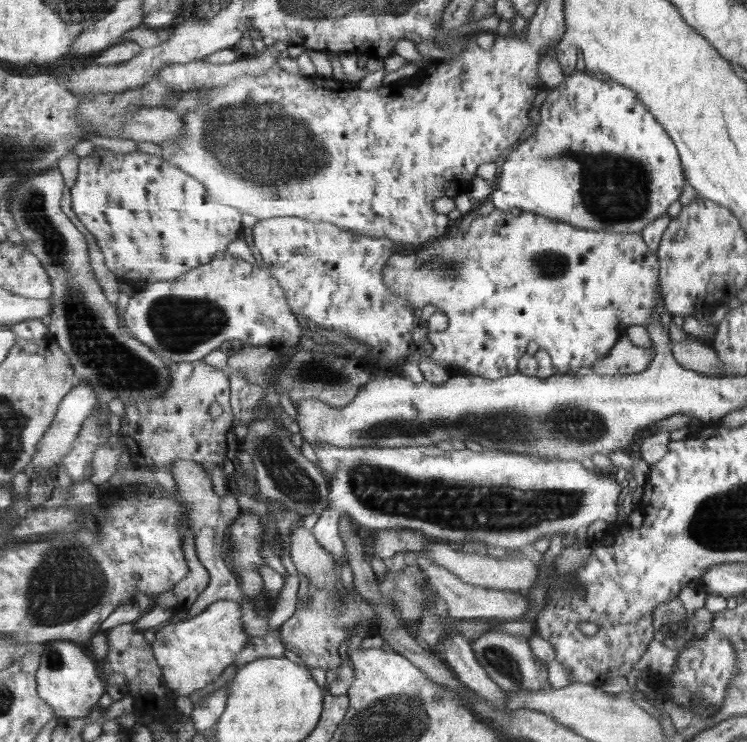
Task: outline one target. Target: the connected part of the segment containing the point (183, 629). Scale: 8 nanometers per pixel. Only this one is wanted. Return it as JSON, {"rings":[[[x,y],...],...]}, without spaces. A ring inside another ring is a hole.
{"rings":[[[217,601],[201,614],[186,621],[161,626],[155,631],[154,653],[162,666],[171,690],[179,696],[207,688],[215,682],[227,666],[231,666],[243,648],[247,646],[249,635],[243,626],[243,612],[237,601]]]}

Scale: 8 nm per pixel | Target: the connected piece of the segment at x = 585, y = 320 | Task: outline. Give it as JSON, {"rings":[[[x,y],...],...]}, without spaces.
{"rings":[[[495,208],[485,217],[475,218],[467,231],[460,232],[457,224],[445,238],[436,239],[425,246],[417,248],[413,254],[402,254],[398,250],[388,260],[383,269],[386,285],[396,295],[407,299],[409,306],[416,310],[433,305],[448,317],[448,327],[444,331],[431,331],[427,338],[433,345],[431,361],[442,366],[446,371],[456,374],[468,374],[489,379],[500,379],[519,372],[520,358],[533,340],[539,349],[545,349],[551,356],[557,374],[574,374],[579,368],[592,368],[596,362],[603,360],[614,349],[617,340],[626,334],[630,326],[648,326],[658,308],[658,286],[661,282],[661,261],[641,233],[607,233],[599,230],[581,229],[571,223],[547,218],[535,212],[521,211],[518,216]]]}

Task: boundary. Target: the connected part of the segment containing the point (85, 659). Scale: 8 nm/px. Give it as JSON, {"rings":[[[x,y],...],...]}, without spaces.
{"rings":[[[50,642],[41,646],[42,661],[37,682],[41,698],[53,707],[59,717],[85,718],[98,708],[107,683],[95,668],[94,658],[87,656],[80,644],[74,642]]]}

